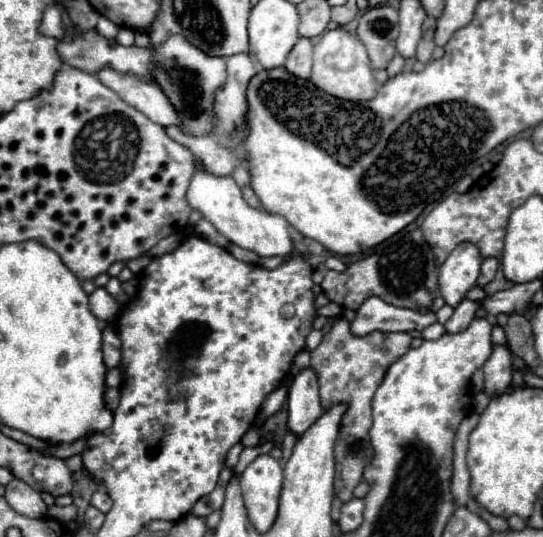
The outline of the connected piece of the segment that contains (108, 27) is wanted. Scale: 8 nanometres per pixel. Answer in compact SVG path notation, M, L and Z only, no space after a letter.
M101 16L101 18L99 18L99 22L97 22L97 32L99 32L99 34L103 34L105 38L109 38L109 42L111 42L111 44L115 44L117 30L119 30L119 26L115 26L111 20L107 20L105 16Z

